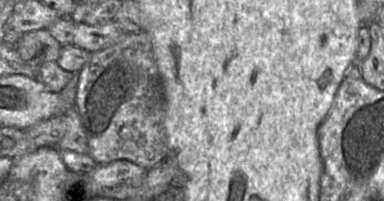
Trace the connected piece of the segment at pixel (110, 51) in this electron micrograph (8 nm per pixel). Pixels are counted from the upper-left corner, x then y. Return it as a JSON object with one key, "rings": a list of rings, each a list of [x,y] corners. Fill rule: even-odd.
{"rings":[[[145,31],[130,32],[124,40],[91,52],[90,59],[78,73],[75,107],[87,135],[88,155],[98,165],[126,160],[148,171],[170,156],[164,128],[165,105],[164,88],[153,55],[151,38]]]}

